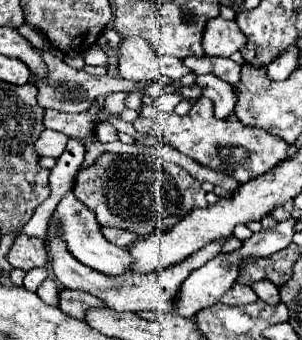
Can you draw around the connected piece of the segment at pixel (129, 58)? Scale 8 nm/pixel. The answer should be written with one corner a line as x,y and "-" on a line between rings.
128,37
118,47
118,73
124,79
150,79
156,81
160,75
180,79
190,73
182,59
172,55
154,53
152,45
140,37

